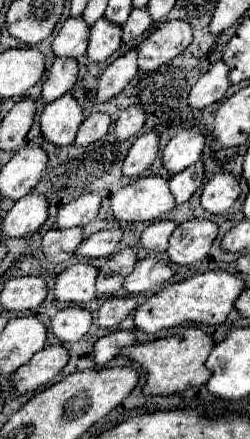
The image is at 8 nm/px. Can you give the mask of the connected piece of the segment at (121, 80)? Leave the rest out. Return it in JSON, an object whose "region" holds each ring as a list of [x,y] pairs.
{"region":[[[131,49],[123,57],[115,59],[101,75],[99,85],[97,85],[97,101],[105,103],[119,95],[125,85],[135,77],[137,73],[137,51]]]}

